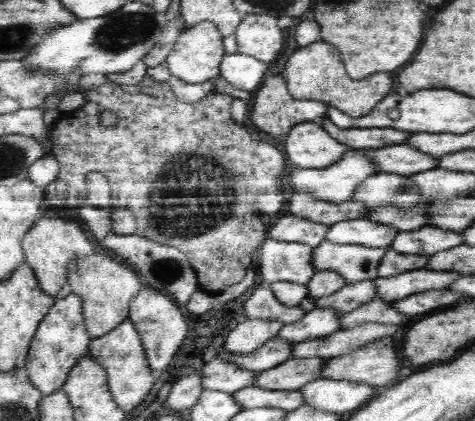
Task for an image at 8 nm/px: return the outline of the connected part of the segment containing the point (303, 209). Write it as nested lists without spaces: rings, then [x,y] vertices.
[[[306,192],[292,195],[288,212],[300,218],[333,225],[348,219],[362,218],[371,212],[371,208],[352,199],[339,203],[320,200],[316,195]]]

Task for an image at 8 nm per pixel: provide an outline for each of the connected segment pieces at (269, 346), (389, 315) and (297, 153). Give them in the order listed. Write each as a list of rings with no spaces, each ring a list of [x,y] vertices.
[[[272,337],[264,346],[248,355],[230,353],[226,361],[234,361],[236,365],[246,370],[265,371],[292,358],[292,348],[295,343],[288,342],[280,337]]]
[[[374,297],[360,308],[348,312],[340,318],[340,329],[352,328],[364,323],[403,324],[407,321],[404,313],[394,309],[394,301],[384,301]]]
[[[318,121],[302,122],[286,135],[284,150],[294,167],[320,169],[344,158],[349,148],[332,138]]]

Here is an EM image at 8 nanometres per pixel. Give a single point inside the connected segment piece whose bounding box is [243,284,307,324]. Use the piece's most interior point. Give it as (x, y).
(262, 303)

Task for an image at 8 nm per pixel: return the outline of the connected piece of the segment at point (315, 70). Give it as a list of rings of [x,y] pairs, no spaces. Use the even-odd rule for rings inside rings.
[[[316,42],[308,48],[296,50],[288,58],[282,76],[286,78],[287,89],[294,98],[312,98],[341,110],[352,118],[369,114],[372,109],[392,91],[392,76],[388,71],[376,71],[363,79],[353,79],[344,68],[343,59],[338,50],[328,42]]]

